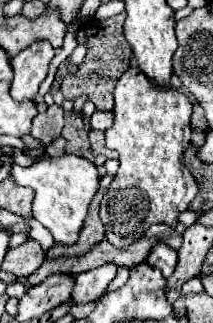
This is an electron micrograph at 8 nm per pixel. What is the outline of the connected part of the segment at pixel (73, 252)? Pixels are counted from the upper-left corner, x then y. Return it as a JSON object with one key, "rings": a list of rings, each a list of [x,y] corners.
{"rings":[[[101,188],[95,194],[92,204],[90,204],[90,210],[88,210],[88,216],[86,216],[86,222],[84,222],[84,228],[80,232],[78,242],[72,244],[72,246],[58,246],[58,244],[52,246],[50,252],[48,252],[48,258],[82,256],[92,246],[96,246],[100,240],[104,240],[104,226],[102,226],[102,221],[100,216],[98,216],[98,206],[100,206],[104,192],[107,192],[107,190],[107,188]]]}

